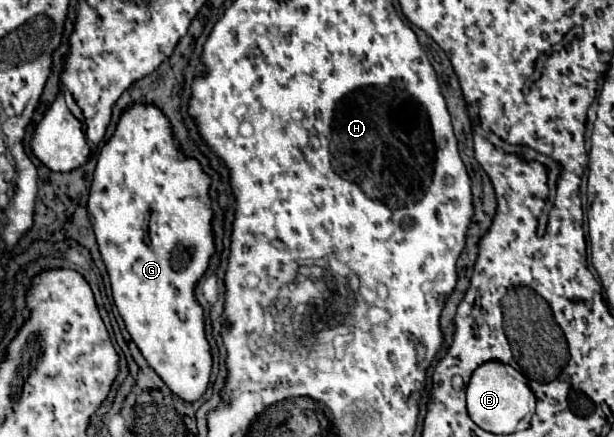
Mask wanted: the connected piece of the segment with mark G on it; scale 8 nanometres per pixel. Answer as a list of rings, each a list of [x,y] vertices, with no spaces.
[[[132,104],[122,110],[114,134],[100,150],[88,196],[94,234],[110,274],[114,304],[124,318],[126,330],[146,362],[184,402],[200,400],[210,386],[212,374],[212,350],[204,334],[204,310],[194,294],[216,250],[210,184],[212,178],[196,158],[180,158],[172,122],[162,108],[156,104]]]

